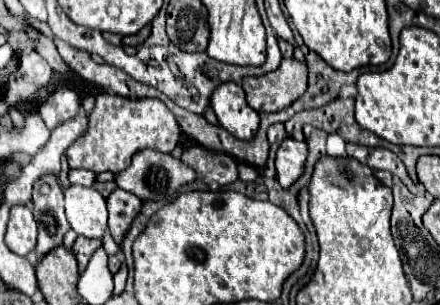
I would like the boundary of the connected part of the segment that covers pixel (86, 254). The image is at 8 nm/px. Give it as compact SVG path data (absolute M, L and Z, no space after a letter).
M78 236L78 238L76 238L72 252L74 252L76 258L78 258L78 270L80 270L80 274L86 270L88 260L92 258L92 254L96 252L96 248L98 248L100 244L102 244L100 240L90 240L90 238L84 238L84 236Z

